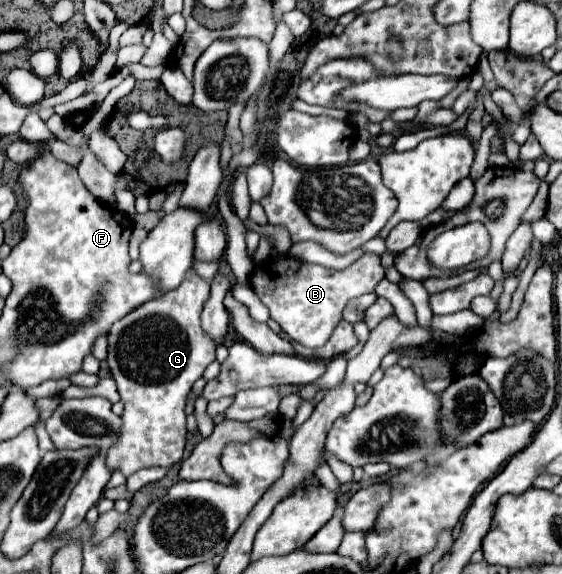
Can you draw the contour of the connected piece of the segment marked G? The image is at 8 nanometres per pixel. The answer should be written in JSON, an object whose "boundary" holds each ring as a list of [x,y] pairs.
{"boundary":[[[191,268],[179,288],[163,294],[161,298],[155,298],[137,306],[135,310],[131,310],[131,314],[123,316],[111,326],[107,334],[109,338],[107,364],[117,382],[121,402],[125,404],[125,412],[121,416],[123,426],[121,426],[119,438],[107,450],[107,468],[111,472],[119,470],[123,476],[131,476],[133,472],[141,468],[151,468],[151,466],[169,468],[183,458],[185,436],[187,436],[185,398],[191,386],[195,384],[195,380],[201,378],[205,368],[215,360],[215,348],[217,348],[215,340],[203,332],[201,320],[199,320],[207,294],[209,294],[209,282],[199,278],[195,274],[195,268]]]}

